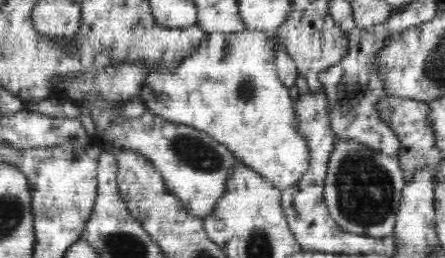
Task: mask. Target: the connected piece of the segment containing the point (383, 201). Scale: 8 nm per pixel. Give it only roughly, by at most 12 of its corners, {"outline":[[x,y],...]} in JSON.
{"outline":[[339,138],[324,201],[342,231],[393,235],[394,154]]}

